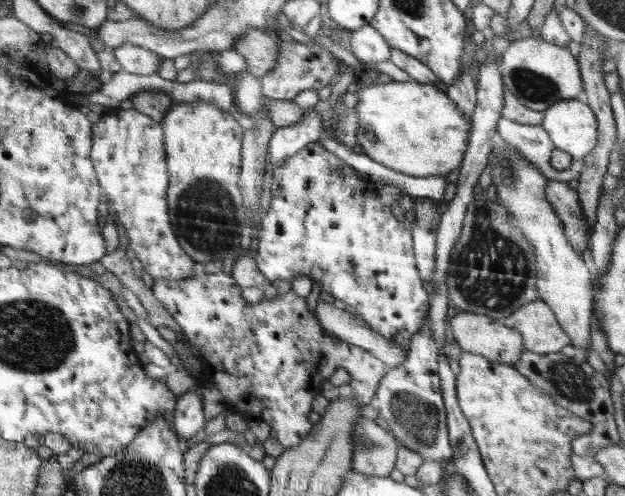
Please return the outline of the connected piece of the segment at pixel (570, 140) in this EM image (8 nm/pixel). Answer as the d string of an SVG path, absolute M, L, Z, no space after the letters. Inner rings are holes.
M583 98L561 100L551 107L547 107L542 113L542 124L540 125L553 142L555 149L571 154L573 161L586 160L586 157L598 144L598 120L595 114Z

